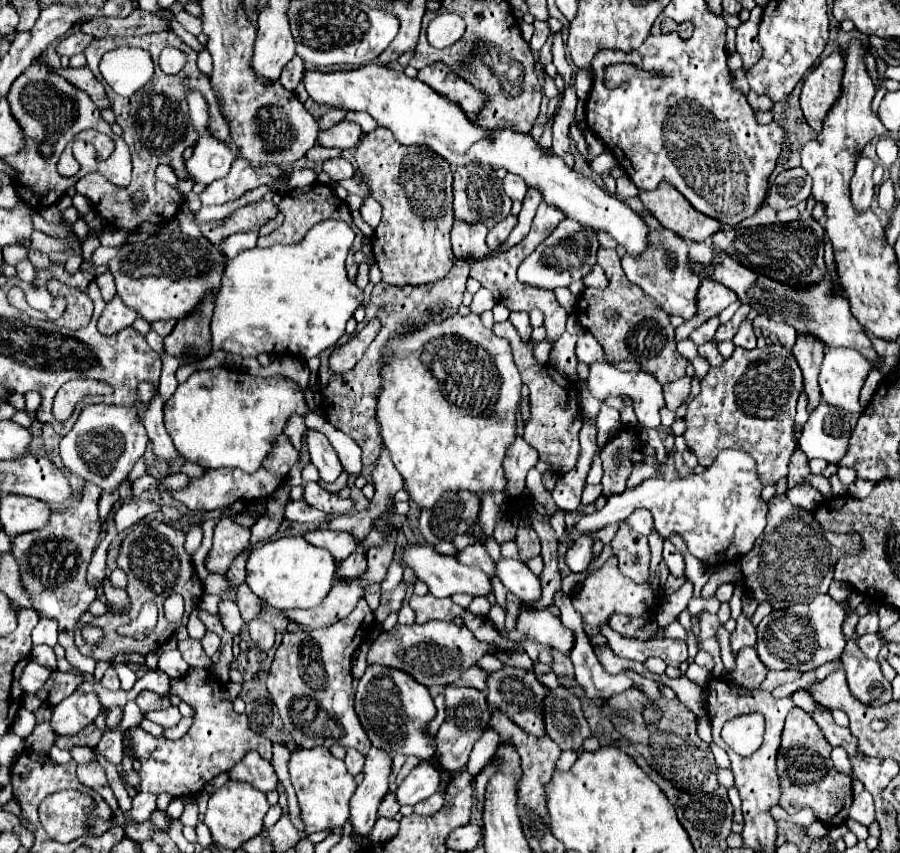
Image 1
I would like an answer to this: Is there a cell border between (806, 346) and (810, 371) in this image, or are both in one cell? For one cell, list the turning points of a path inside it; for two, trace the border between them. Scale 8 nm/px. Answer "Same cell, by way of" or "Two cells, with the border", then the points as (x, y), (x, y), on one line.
Same cell, by way of (808, 360)

